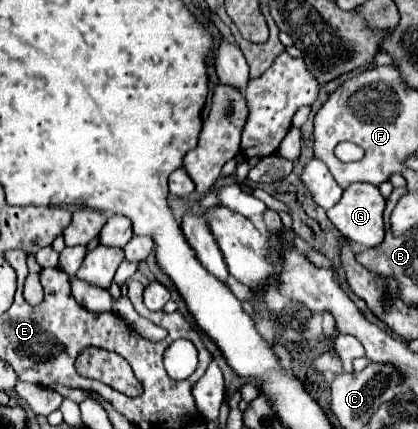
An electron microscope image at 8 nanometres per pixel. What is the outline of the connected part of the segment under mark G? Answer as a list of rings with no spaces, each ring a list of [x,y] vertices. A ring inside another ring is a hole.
[[[356,182],[352,186],[348,186],[340,198],[340,202],[336,206],[332,206],[328,210],[328,218],[332,220],[332,224],[352,242],[358,242],[366,248],[378,246],[384,240],[384,198],[378,190],[378,186],[368,184],[368,182]]]

